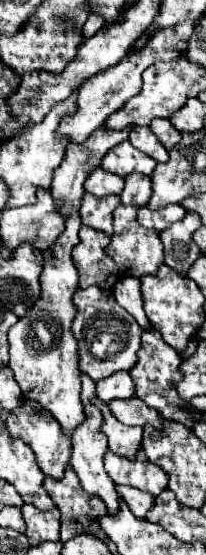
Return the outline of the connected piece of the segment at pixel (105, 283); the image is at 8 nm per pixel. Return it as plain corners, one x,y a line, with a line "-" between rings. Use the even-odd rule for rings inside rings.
89,226
79,230
81,242
73,248
73,262
79,272
79,288
99,286
103,290
111,290
119,280
119,270
115,262
105,256
105,246
109,246
109,236
105,232
97,232

